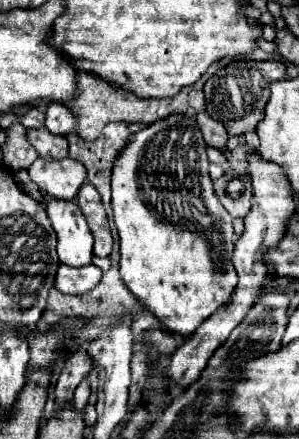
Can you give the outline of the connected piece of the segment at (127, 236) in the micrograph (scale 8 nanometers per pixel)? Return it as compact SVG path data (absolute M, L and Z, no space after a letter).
M170 114L142 128L120 150L112 168L112 210L114 224L120 230L120 278L146 310L164 322L166 330L186 336L220 304L228 302L238 280L232 264L232 216L216 198L208 168L210 160L200 126L186 114Z

